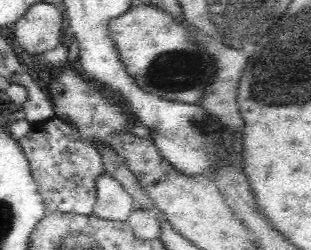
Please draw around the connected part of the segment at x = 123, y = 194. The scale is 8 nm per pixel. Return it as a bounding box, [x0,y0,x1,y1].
[93,176,137,222]

